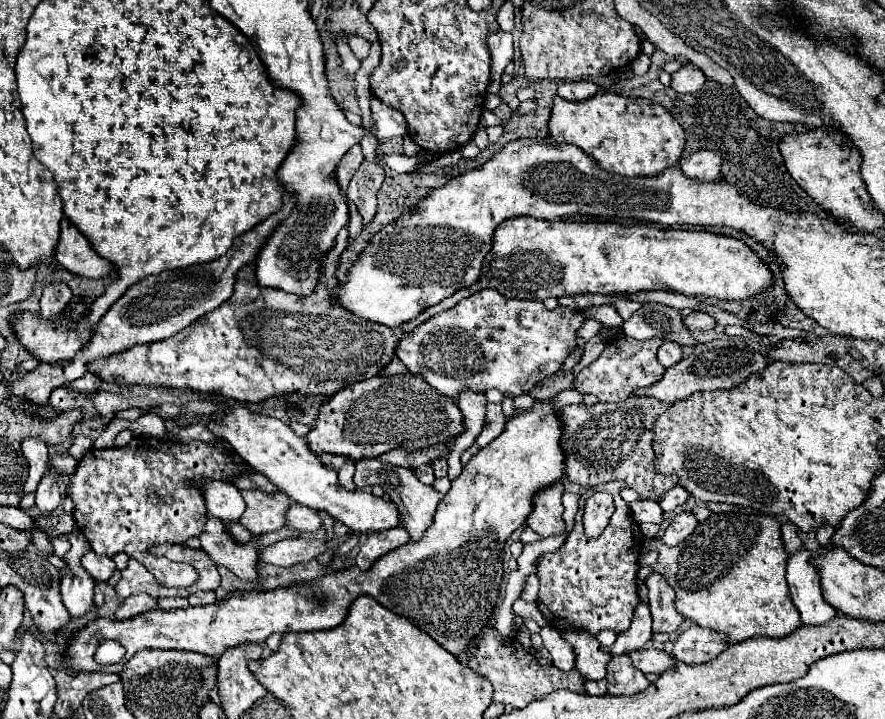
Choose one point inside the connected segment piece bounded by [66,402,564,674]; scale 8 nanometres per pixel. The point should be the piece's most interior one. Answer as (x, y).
(447, 583)

